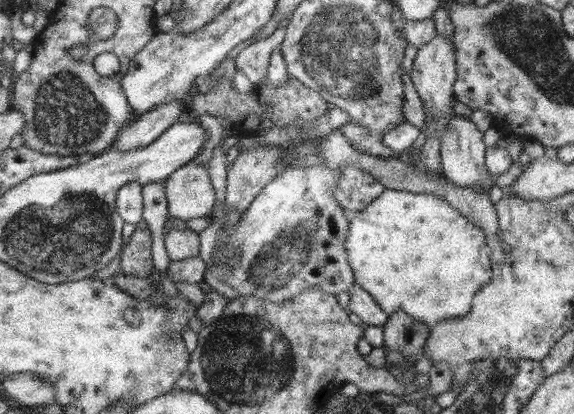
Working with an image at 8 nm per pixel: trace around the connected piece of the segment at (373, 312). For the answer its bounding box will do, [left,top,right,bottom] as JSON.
[347,284,388,326]

